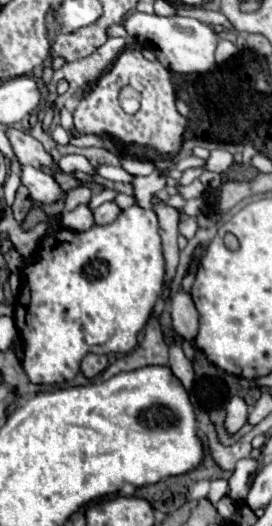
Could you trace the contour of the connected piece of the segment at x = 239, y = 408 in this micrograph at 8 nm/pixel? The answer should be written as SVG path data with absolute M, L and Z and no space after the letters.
M230 398L226 404L226 418L224 418L224 430L228 434L236 434L244 424L248 422L248 406L242 398Z

